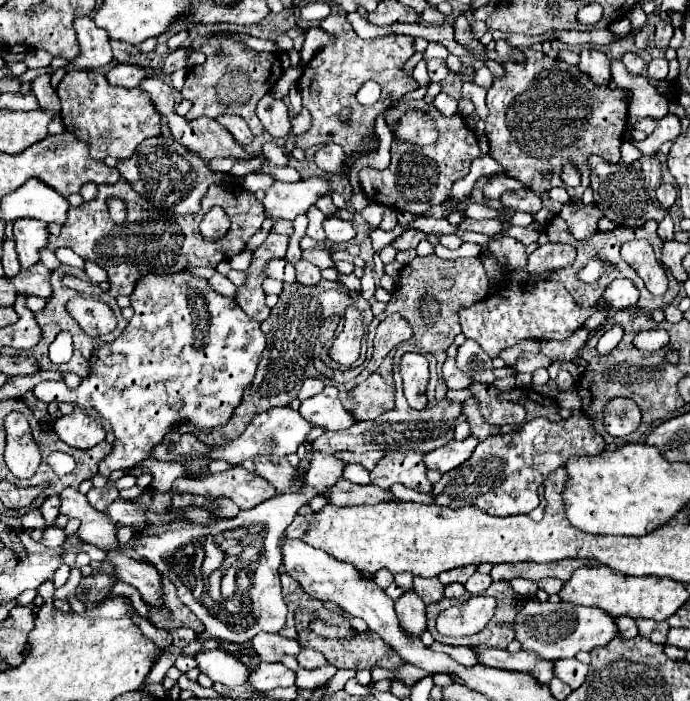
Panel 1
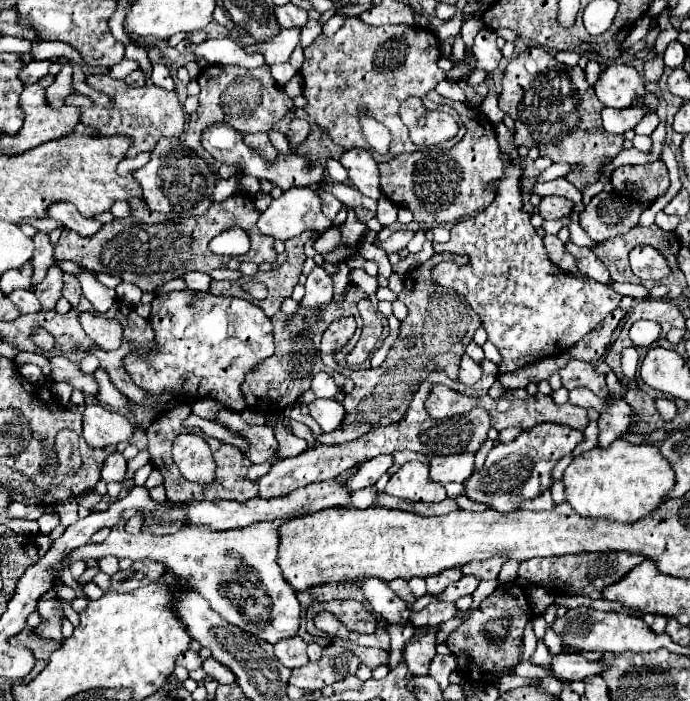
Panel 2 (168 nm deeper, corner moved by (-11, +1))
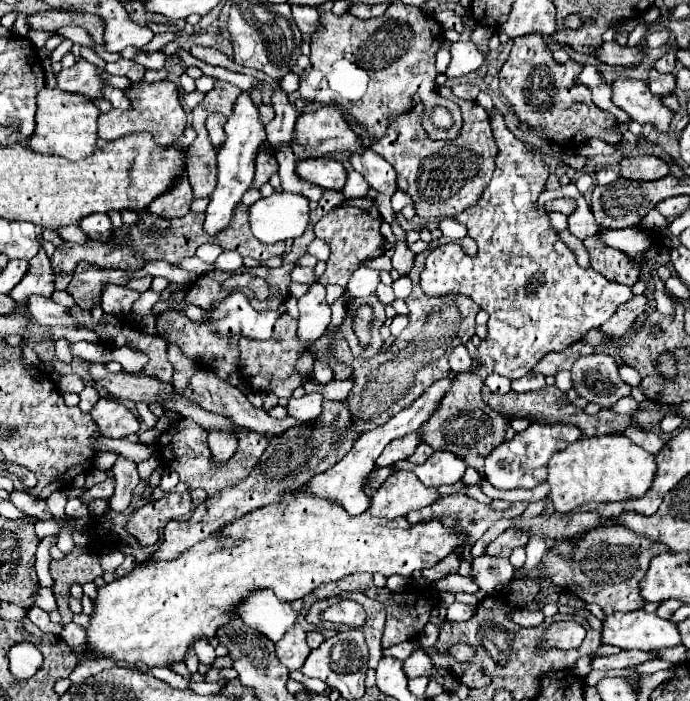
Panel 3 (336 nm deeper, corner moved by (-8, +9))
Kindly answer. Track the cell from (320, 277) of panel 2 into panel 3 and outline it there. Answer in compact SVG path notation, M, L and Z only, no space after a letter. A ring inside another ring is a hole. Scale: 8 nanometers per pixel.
M314 283L310 291L298 299L298 341L302 347L310 347L312 341L316 341L330 323L330 307L324 301L326 289L320 283Z

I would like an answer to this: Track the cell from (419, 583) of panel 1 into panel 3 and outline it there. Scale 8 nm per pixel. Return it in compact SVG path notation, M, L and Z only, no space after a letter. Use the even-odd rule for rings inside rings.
M450 553L446 559L442 559L438 565L430 567L430 569L422 569L422 577L428 581L438 581L450 573L456 573L460 567L460 561L456 557L456 553Z

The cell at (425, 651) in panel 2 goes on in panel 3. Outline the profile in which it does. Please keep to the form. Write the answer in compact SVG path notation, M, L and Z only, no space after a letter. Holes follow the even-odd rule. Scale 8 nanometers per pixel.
M414 651L406 661L404 661L404 673L408 679L414 679L414 677L430 677L432 675L432 661L430 657L424 653L424 651Z

